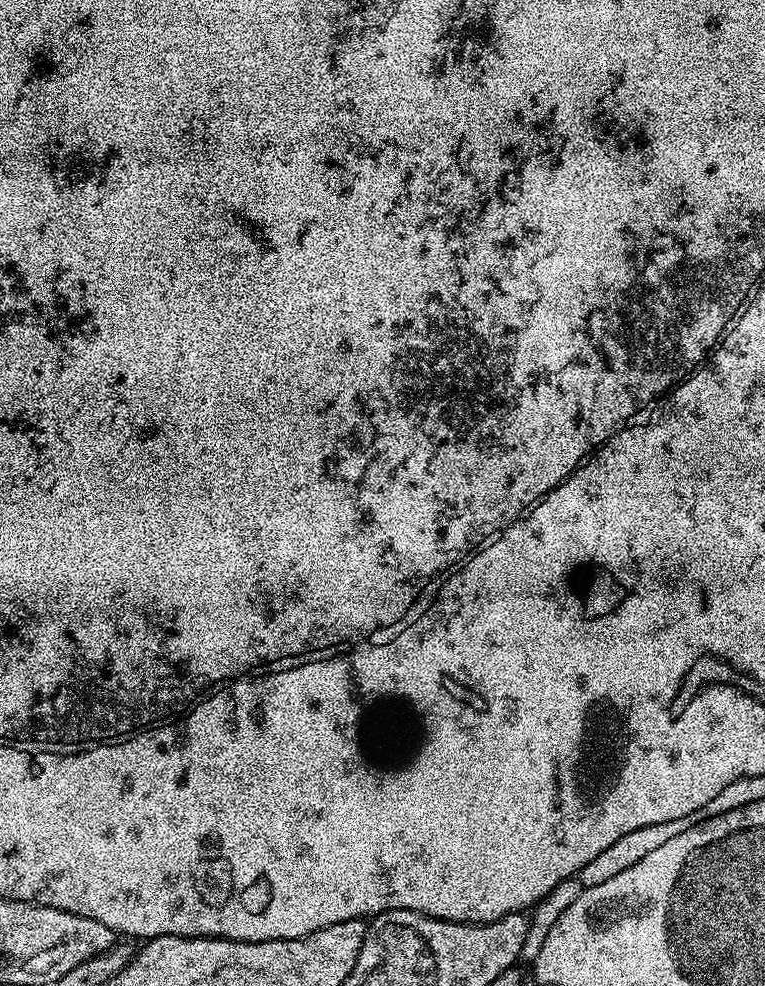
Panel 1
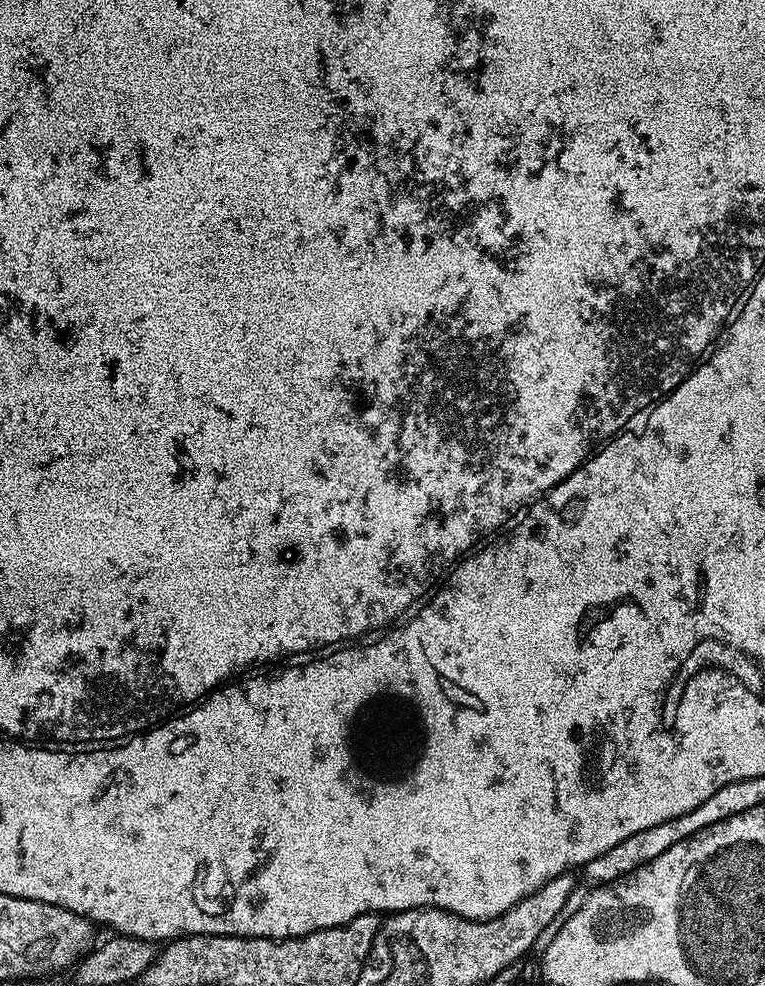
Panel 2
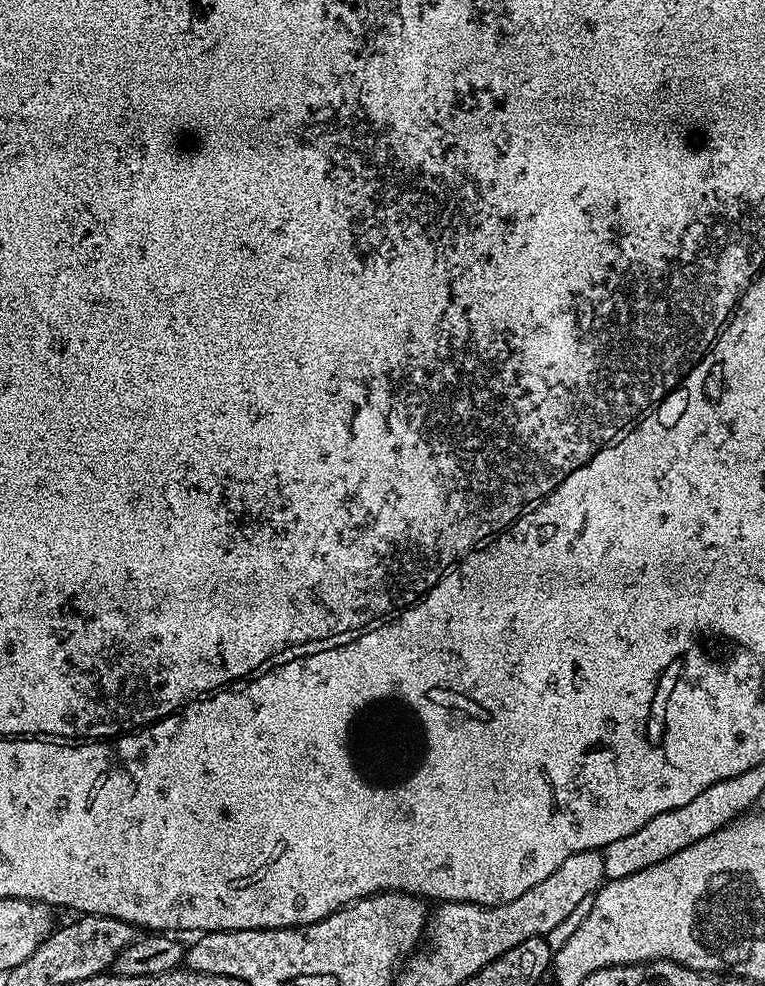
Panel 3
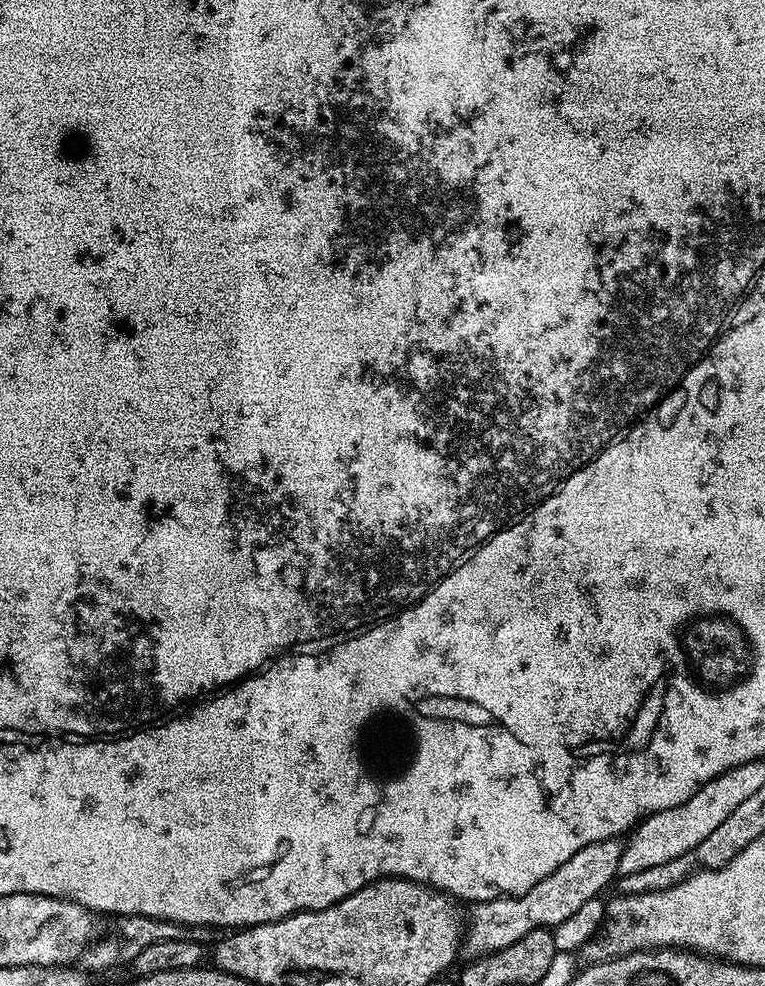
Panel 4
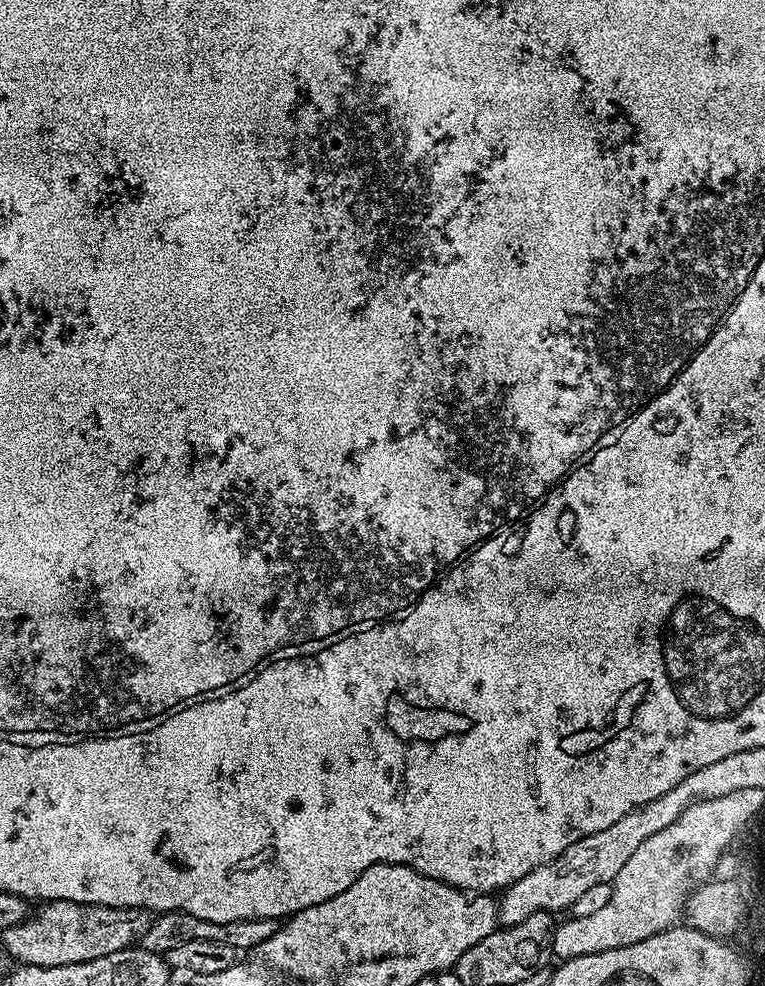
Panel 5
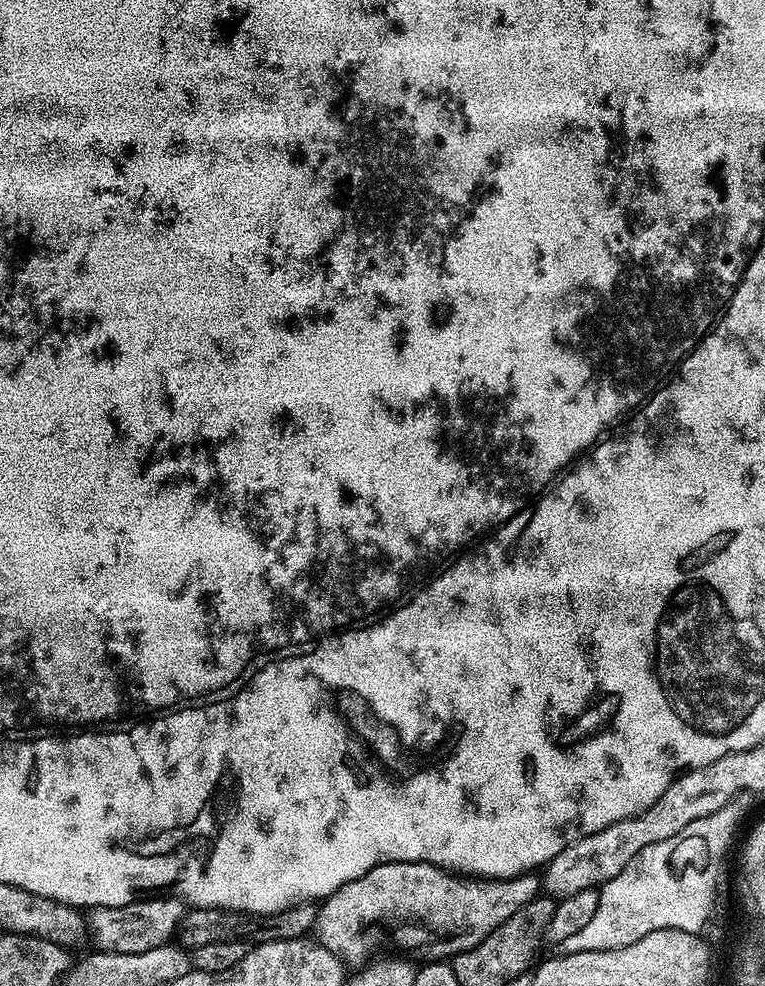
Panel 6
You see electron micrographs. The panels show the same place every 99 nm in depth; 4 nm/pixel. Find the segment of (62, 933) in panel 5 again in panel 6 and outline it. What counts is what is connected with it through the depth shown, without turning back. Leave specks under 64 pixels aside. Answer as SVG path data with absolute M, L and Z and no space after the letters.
M137 898L126 906L102 906L91 909L86 916L86 932L92 935L97 949L118 954L142 954L169 943L177 935L186 905L179 898Z

